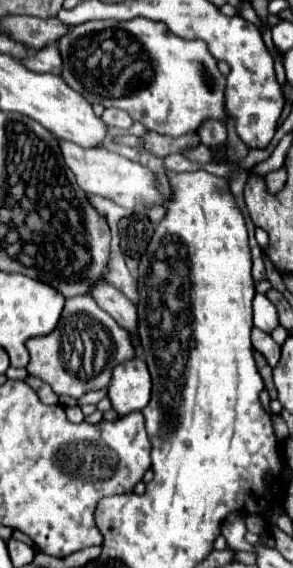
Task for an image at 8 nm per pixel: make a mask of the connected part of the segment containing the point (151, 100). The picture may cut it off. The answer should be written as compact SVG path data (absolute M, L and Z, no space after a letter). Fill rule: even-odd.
M135 17L129 21L87 21L83 25L75 25L57 43L63 57L63 81L87 97L91 105L99 103L105 109L123 109L133 117L133 121L143 123L149 131L171 137L181 137L189 131L197 131L209 117L223 121L225 75L217 69L215 57L209 53L205 41L201 39L189 41L173 35L163 23Z

